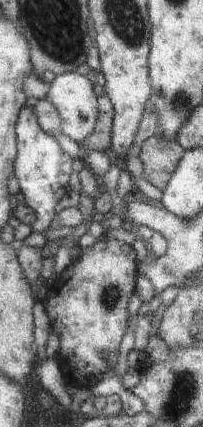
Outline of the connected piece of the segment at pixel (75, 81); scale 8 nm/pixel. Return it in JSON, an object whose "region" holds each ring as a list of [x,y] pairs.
{"region":[[[75,70],[59,73],[51,82],[46,98],[60,114],[62,133],[83,145],[99,122],[97,98],[91,82]]]}

